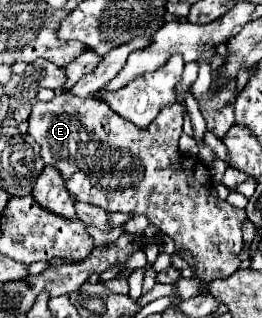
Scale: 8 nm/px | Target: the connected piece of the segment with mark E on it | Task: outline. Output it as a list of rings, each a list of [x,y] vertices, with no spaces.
[[[62,93],[48,103],[36,103],[36,109],[28,119],[28,133],[40,145],[44,163],[56,167],[58,173],[62,173],[70,195],[74,195],[78,201],[98,205],[108,213],[120,211],[130,215],[146,215],[156,229],[172,237],[176,251],[192,253],[194,275],[210,283],[216,279],[226,279],[238,269],[238,253],[244,247],[242,223],[246,219],[246,213],[244,209],[236,209],[212,195],[210,173],[204,163],[200,163],[196,157],[186,157],[186,161],[182,161],[182,155],[178,151],[182,121],[184,107],[180,103],[174,103],[170,107],[164,107],[150,127],[140,129],[116,115],[104,101]]]

